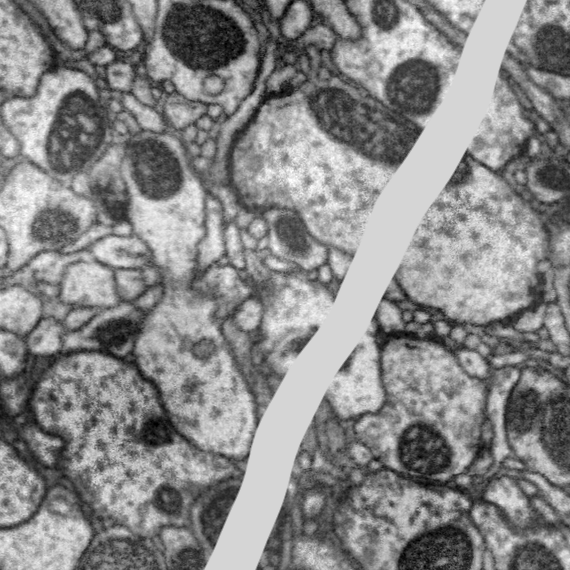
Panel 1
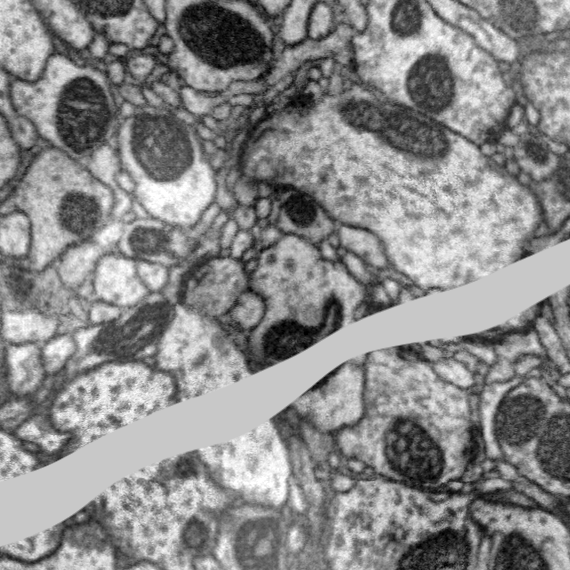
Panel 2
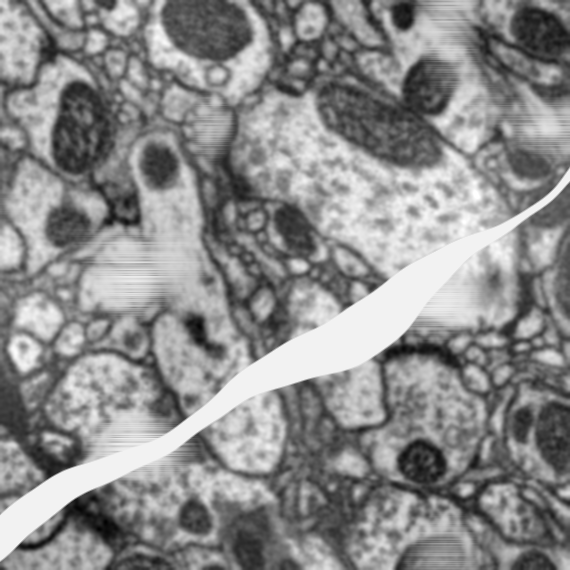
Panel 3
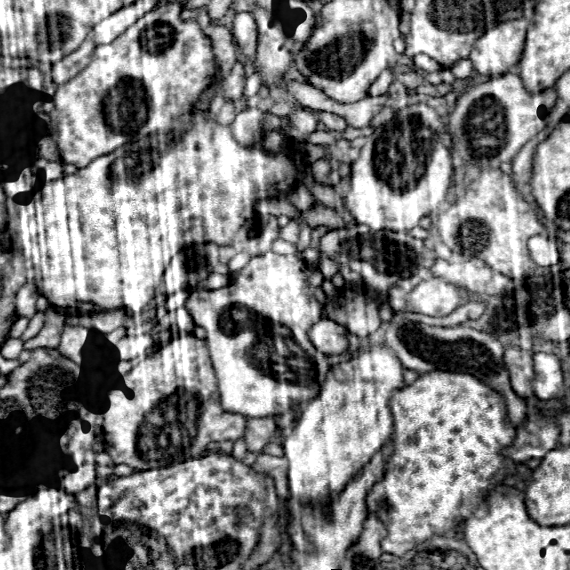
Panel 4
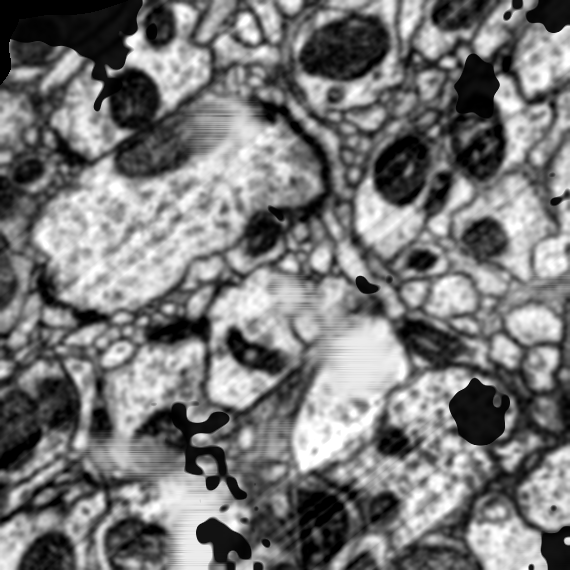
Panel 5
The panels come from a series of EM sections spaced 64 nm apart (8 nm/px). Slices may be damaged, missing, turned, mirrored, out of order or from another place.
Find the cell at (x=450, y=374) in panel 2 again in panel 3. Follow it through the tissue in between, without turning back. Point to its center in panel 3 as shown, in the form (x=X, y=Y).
(x=477, y=380)

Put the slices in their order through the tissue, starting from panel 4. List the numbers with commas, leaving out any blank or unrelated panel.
4, 2, 5, 1, 3

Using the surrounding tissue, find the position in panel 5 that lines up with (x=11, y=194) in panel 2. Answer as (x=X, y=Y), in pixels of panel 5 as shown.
(x=548, y=221)

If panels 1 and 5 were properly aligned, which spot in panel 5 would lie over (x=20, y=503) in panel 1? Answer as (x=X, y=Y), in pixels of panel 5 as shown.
(x=537, y=508)

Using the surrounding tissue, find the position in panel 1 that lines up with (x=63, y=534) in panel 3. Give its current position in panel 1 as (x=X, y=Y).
(x=43, y=516)

